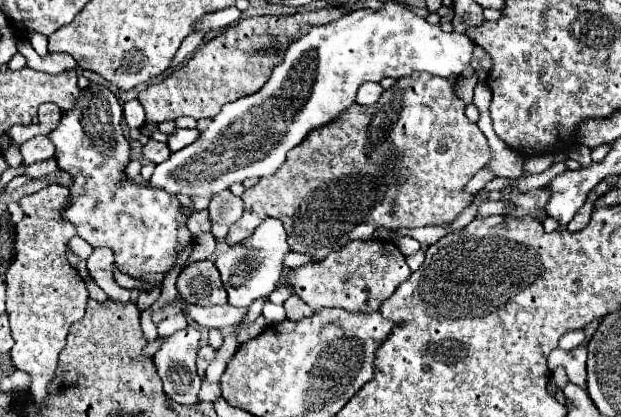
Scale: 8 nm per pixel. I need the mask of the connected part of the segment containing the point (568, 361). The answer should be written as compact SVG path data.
M579 346L571 352L563 352L563 350L557 350L557 362L565 366L565 372L567 372L567 378L569 382L577 384L577 386L583 386L585 388L585 362L587 362L587 348Z

